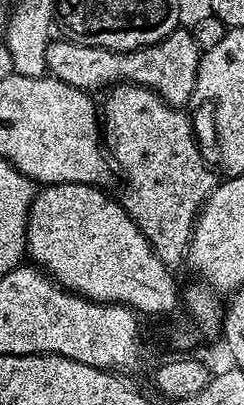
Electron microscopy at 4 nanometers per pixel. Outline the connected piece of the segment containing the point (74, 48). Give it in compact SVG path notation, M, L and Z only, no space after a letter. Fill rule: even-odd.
M178 28L172 30L162 42L144 46L142 50L104 50L98 46L88 46L76 40L69 42L50 41L47 48L48 73L59 79L63 84L71 84L75 88L86 92L93 90L108 91L118 84L136 84L154 90L157 95L169 106L178 108L188 107L189 101L194 101L197 92L197 73L203 51L195 44L192 29Z

